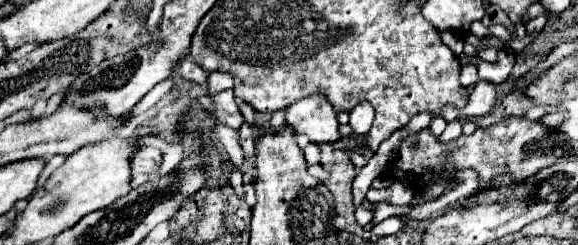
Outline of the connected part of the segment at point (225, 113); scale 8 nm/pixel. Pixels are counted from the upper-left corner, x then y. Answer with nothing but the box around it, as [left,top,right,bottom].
[210,90,244,130]

